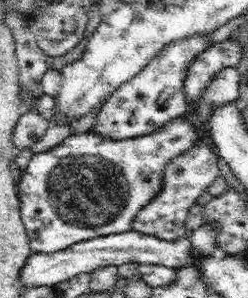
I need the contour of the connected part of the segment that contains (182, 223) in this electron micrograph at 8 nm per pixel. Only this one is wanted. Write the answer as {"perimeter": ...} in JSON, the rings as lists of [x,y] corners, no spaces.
{"perimeter":[[[204,136],[194,143],[194,147],[188,151],[182,151],[176,155],[166,167],[162,177],[162,189],[158,195],[148,202],[134,217],[132,229],[150,234],[160,239],[168,241],[178,241],[178,239],[188,238],[186,231],[186,219],[190,208],[195,204],[196,199],[207,191],[208,186],[220,176],[219,156],[216,154],[211,142]]]}

